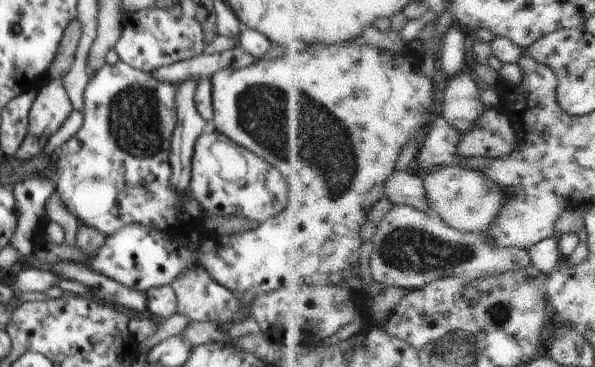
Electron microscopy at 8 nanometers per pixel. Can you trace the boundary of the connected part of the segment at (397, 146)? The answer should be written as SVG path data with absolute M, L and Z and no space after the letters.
M335 44L331 46L319 45L317 47L311 47L309 50L301 53L283 54L277 58L271 58L271 60L261 59L253 60L252 64L248 65L248 68L243 69L223 69L220 72L215 73L211 77L212 85L212 104L213 104L213 121L215 124L215 131L221 132L224 136L227 136L230 140L233 140L235 144L247 148L252 155L259 156L262 160L267 160L268 164L279 168L279 173L283 176L285 181L291 182L291 207L283 208L279 216L264 221L261 224L261 228L255 228L255 230L248 230L247 232L241 232L240 234L231 234L231 236L219 235L217 232L205 231L202 236L202 243L191 244L189 238L174 237L171 232L161 232L161 230L155 230L155 228L149 228L149 226L143 226L143 224L129 224L129 226L123 226L121 230L117 230L115 234L105 238L103 246L97 250L95 256L83 252L77 244L69 245L66 242L63 244L53 244L53 242L44 242L41 245L37 245L34 253L37 256L39 262L45 262L45 264L59 264L59 262L79 262L81 266L89 266L93 272L101 272L105 274L109 280L115 280L127 288L135 288L143 293L149 291L149 288L153 286L169 286L171 285L177 276L187 270L187 268L193 268L195 264L199 264L201 268L205 268L211 278L221 284L224 288L231 290L235 296L243 296L243 294L253 294L254 297L261 296L261 294L269 294L277 288L291 288L291 286L303 286L305 284L311 285L323 285L323 284L337 284L347 285L351 282L352 278L359 277L361 274L361 248L365 239L361 237L361 226L367 226L368 212L379 202L381 199L385 199L387 194L387 182L391 179L391 176L395 176L397 172L397 162L399 162L399 156L411 139L416 139L419 135L419 131L426 126L431 126L430 114L433 107L435 95L435 88L433 87L433 77L427 77L422 71L425 55L421 56L421 52L417 52L415 48L407 46L405 52L393 52L393 50L383 50L379 46L361 46L361 44Z

